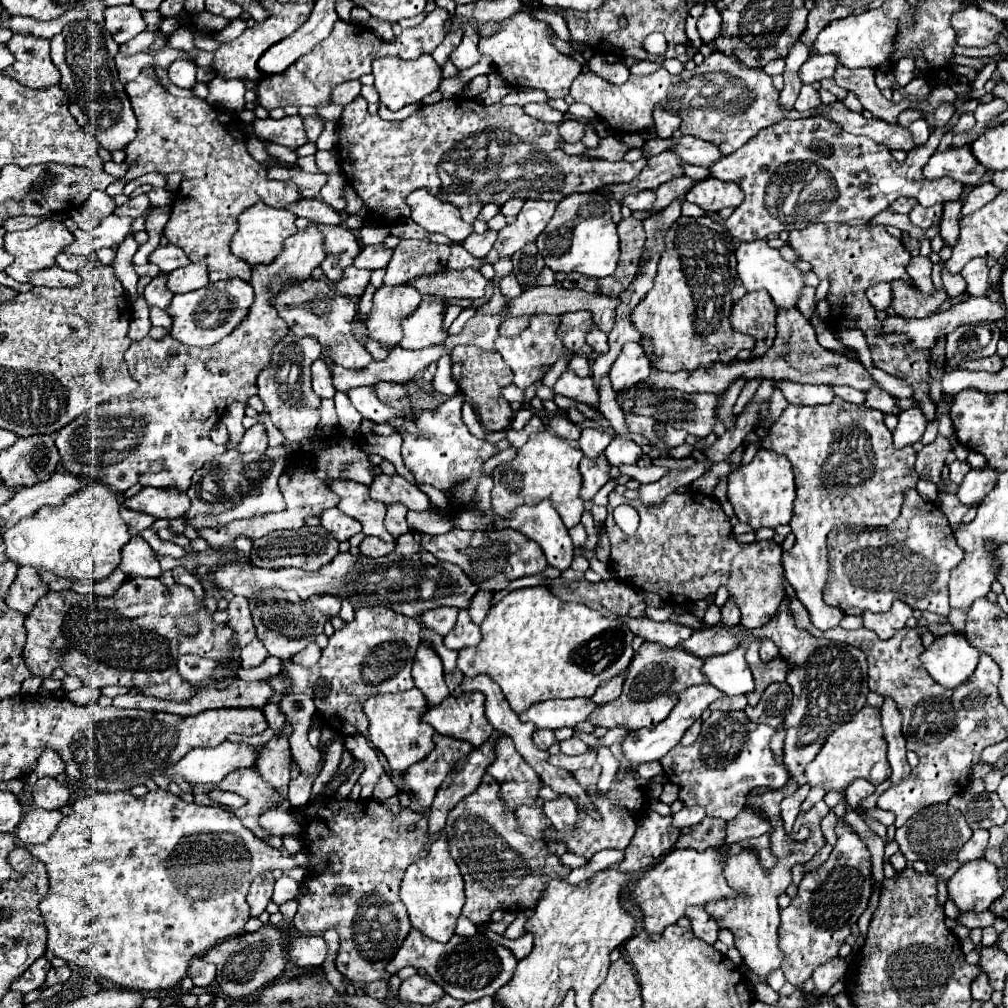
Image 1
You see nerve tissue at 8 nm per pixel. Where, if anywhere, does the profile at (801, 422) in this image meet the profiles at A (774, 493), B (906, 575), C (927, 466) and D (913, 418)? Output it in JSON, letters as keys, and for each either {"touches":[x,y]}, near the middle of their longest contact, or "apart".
{"A":{"touches":[793,476]},"B":{"touches":[824,586]},"C":{"touches":[914,467]},"D":{"touches":[895,445]}}

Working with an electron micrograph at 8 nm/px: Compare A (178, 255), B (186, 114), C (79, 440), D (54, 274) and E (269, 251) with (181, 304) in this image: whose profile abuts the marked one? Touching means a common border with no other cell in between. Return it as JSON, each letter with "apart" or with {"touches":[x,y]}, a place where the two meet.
{"A":"apart","B":{"touches":[229,279]},"C":{"touches":[224,336]},"D":"apart","E":"apart"}

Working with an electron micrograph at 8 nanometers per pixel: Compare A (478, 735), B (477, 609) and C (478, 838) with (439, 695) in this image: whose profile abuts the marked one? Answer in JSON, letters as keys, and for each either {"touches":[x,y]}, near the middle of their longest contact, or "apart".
{"A":{"touches":[439,704]},"B":"apart","C":"apart"}

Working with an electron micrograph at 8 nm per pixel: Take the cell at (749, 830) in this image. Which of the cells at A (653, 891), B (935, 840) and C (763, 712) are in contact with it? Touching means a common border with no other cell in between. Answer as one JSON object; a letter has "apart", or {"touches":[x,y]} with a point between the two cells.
{"A":{"touches":[748,838]},"B":"apart","C":"apart"}

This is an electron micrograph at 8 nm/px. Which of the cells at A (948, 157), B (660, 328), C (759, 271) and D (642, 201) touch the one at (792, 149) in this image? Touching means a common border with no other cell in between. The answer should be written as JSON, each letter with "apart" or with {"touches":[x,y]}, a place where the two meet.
{"A":{"touches":[938,178]},"B":{"touches":[730,233]},"C":{"touches":[751,240]},"D":"apart"}

